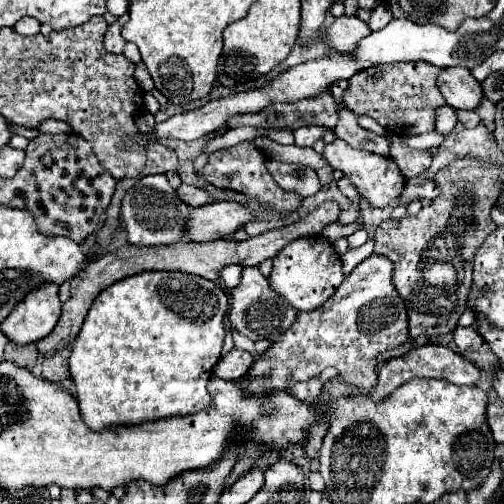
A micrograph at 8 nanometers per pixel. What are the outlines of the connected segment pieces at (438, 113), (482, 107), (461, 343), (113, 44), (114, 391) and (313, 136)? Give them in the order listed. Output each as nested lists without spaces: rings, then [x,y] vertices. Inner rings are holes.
[[[443,104],[435,110],[435,122],[437,122],[437,132],[441,134],[449,134],[455,124],[457,124],[457,114],[455,114],[455,108],[451,108],[449,104]]]
[[[487,98],[481,100],[481,104],[475,108],[475,112],[481,116],[481,120],[485,122],[485,126],[493,132],[493,116],[495,116],[495,104]]]
[[[457,326],[455,332],[453,332],[453,342],[459,350],[471,350],[471,352],[479,350],[481,344],[483,344],[483,340],[481,340],[479,332],[475,330],[475,326],[467,326],[467,328]]]
[[[121,16],[117,18],[115,24],[109,26],[107,34],[105,34],[105,50],[107,52],[113,52],[113,54],[121,54],[123,52],[123,46],[125,46],[125,40],[121,36],[121,28],[125,26],[125,22],[129,22],[129,16]]]
[[[141,272],[135,276],[127,276],[127,278],[119,280],[117,284],[111,284],[109,288],[105,288],[97,296],[93,306],[89,308],[89,314],[83,322],[79,336],[75,338],[75,342],[71,346],[71,356],[69,356],[69,370],[71,370],[71,378],[75,382],[75,388],[77,388],[77,398],[79,398],[79,406],[81,406],[85,424],[93,430],[101,430],[101,428],[109,428],[113,424],[143,424],[143,422],[159,420],[165,416],[195,414],[195,412],[203,410],[209,404],[207,382],[213,374],[213,366],[221,358],[221,346],[223,346],[223,338],[225,338],[225,322],[223,320],[227,314],[227,306],[229,306],[227,292],[217,282],[211,282],[201,276],[193,276],[193,274],[181,274],[181,272]]]
[[[314,125],[303,126],[293,133],[294,144],[299,147],[312,147],[317,140],[322,139],[325,130],[331,129]]]

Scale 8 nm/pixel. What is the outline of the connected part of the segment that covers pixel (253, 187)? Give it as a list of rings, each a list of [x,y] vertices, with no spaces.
[[[241,142],[241,144],[233,146],[233,148],[223,148],[223,150],[217,150],[217,152],[209,154],[207,164],[197,172],[197,176],[211,182],[215,188],[241,192],[241,194],[257,200],[259,204],[265,204],[267,208],[273,208],[275,212],[281,214],[281,218],[285,218],[287,214],[295,212],[301,206],[303,196],[283,190],[273,180],[273,176],[269,174],[265,162],[267,162],[267,154],[263,150],[259,150],[253,142]]]

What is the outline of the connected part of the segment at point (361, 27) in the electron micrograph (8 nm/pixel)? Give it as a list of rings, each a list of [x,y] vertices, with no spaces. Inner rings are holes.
[[[341,16],[325,30],[323,40],[327,46],[339,52],[349,52],[349,48],[355,48],[357,40],[365,38],[371,32],[365,22],[361,22],[357,16],[351,16],[351,18]]]

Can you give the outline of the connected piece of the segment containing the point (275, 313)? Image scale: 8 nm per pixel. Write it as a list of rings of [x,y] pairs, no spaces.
[[[243,268],[241,284],[231,292],[229,320],[233,328],[237,328],[241,334],[251,338],[253,342],[255,340],[275,342],[293,324],[295,318],[297,318],[297,310],[271,288],[269,278],[265,278],[259,272],[259,268]]]

